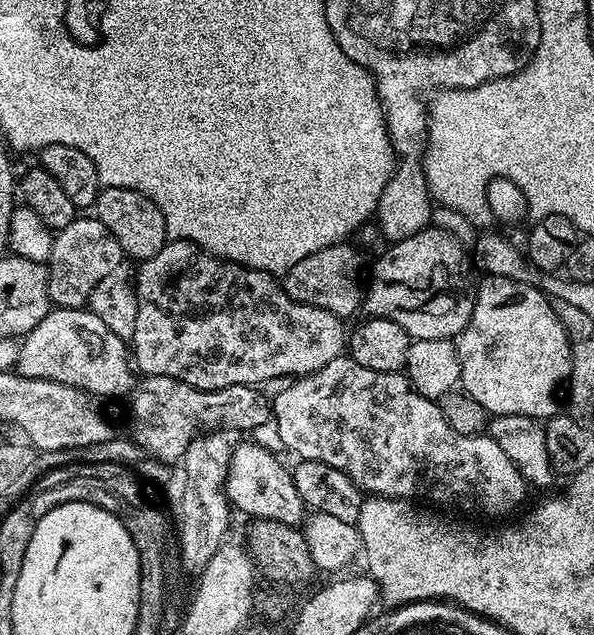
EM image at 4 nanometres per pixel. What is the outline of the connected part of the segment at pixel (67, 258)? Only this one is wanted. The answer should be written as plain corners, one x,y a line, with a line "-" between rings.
77,216
76,220
70,223
70,227
59,230
52,239
52,250
46,264
48,290
53,306
61,309
85,308
94,286
121,263
118,239
114,239
114,235
110,235
110,231
106,231
106,227
102,227
102,223
96,220
95,216

